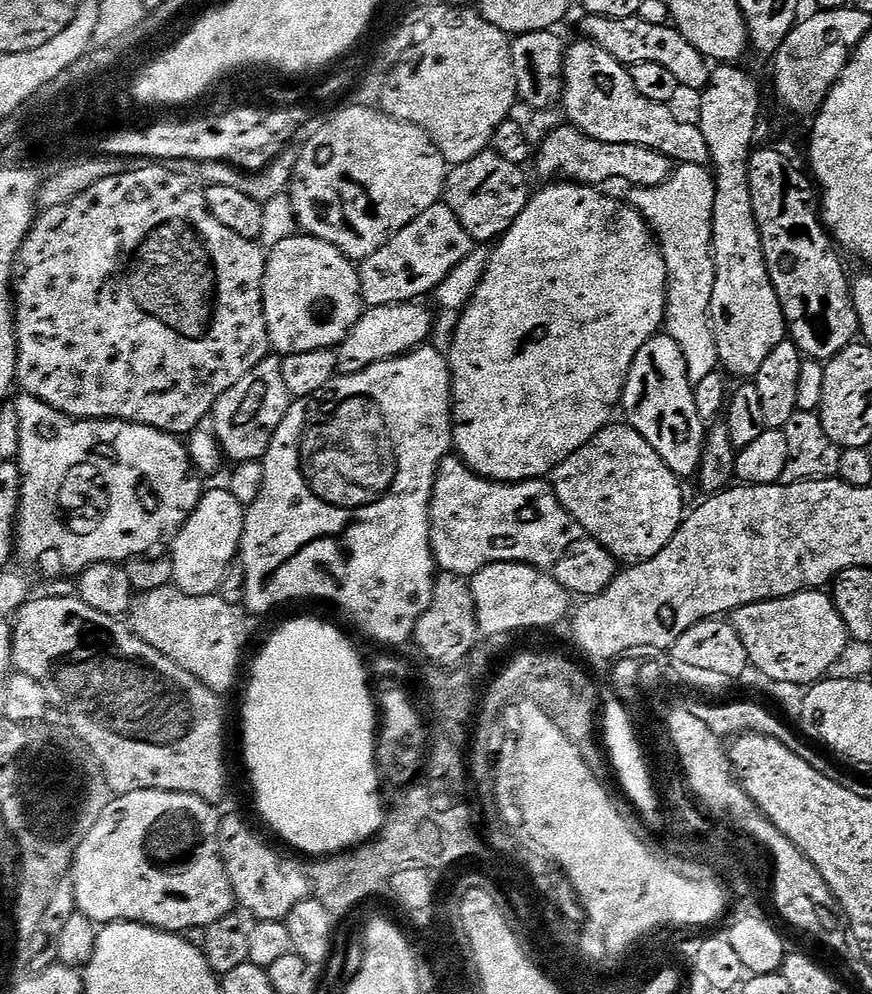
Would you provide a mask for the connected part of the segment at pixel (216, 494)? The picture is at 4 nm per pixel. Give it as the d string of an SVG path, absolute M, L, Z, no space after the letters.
M227 487L212 488L203 493L199 506L194 509L190 518L182 526L182 530L171 541L170 559L172 561L172 578L175 587L191 596L215 596L221 591L224 579L233 565L237 563L240 554L240 543L244 533L245 505L234 498L234 494Z

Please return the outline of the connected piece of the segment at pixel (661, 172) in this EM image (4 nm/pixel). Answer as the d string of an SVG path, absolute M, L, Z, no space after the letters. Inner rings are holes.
M559 126L534 152L534 165L540 176L552 182L571 182L589 186L608 186L611 180L629 180L637 188L653 188L666 182L674 171L674 162L653 148L637 144L598 142L571 126Z

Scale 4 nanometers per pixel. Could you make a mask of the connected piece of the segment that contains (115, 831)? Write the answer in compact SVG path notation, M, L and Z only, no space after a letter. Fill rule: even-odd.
M138 790L137 792L131 792L125 796L116 796L111 800L106 810L103 810L101 816L90 824L87 831L84 832L82 842L76 848L76 856L72 860L72 867L70 869L70 877L74 884L74 896L76 898L76 906L79 911L85 912L89 918L96 921L97 925L103 926L106 924L144 924L148 928L160 928L164 932L174 932L177 934L188 934L191 928L197 928L197 930L203 930L209 928L214 922L218 922L223 916L228 916L234 911L234 905L236 904L236 895L232 893L232 887L230 886L230 878L226 874L224 869L224 859L220 857L220 822L222 819L221 813L216 813L217 809L213 805L209 804L207 800L198 798L197 796L191 796L185 792L163 792L162 790Z

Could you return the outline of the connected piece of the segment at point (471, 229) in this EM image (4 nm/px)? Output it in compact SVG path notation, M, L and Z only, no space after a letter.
M491 150L483 152L470 158L470 162L455 165L447 173L444 181L443 203L448 204L450 210L454 210L454 214L458 214L458 222L462 222L462 226L466 226L466 234L470 234L473 241L499 241L500 237L510 230L510 226L522 215L525 206L528 205L530 191L528 192L528 180L524 177L524 171L525 169L521 165L506 162L506 158L502 158L496 152Z

